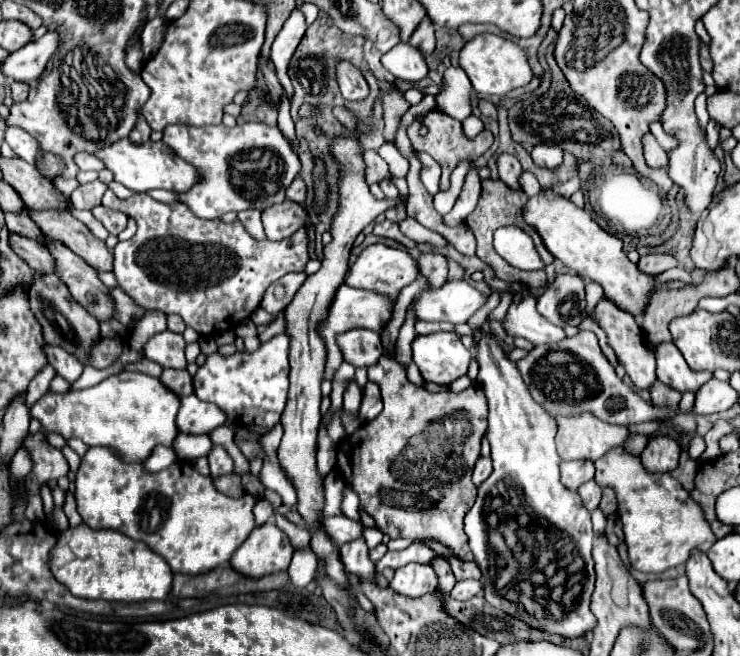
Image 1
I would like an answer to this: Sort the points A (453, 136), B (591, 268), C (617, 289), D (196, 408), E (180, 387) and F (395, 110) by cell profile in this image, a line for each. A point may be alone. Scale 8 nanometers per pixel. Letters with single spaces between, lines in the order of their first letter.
A
B C
D
E
F

